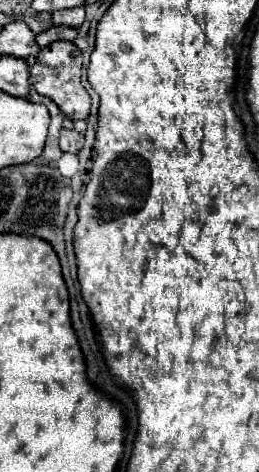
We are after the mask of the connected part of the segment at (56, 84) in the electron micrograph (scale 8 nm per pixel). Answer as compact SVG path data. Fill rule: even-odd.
M54 41L48 47L40 49L40 55L36 57L36 65L30 69L30 77L34 79L34 89L40 95L50 97L74 121L88 119L90 115L90 95L82 87L80 69L82 69L80 49L70 41Z

